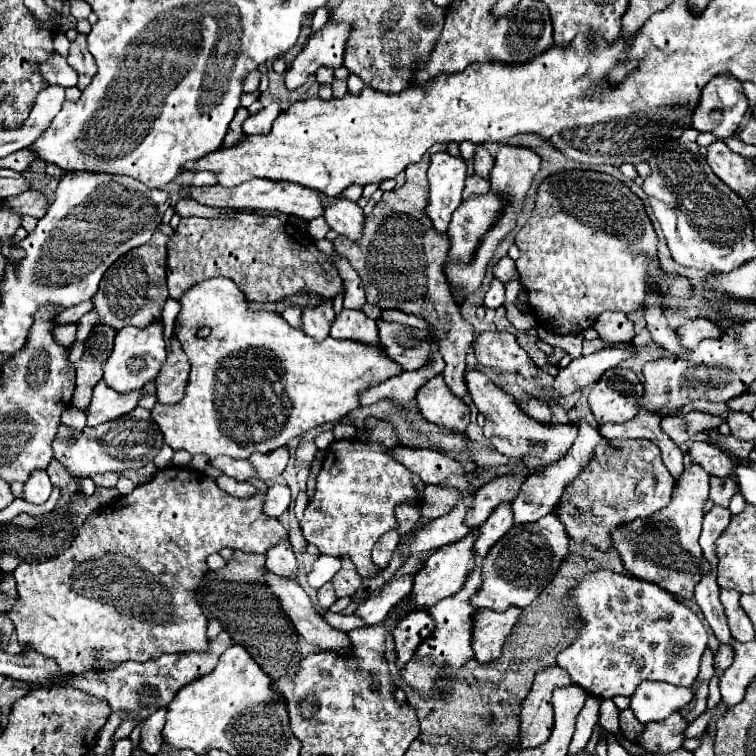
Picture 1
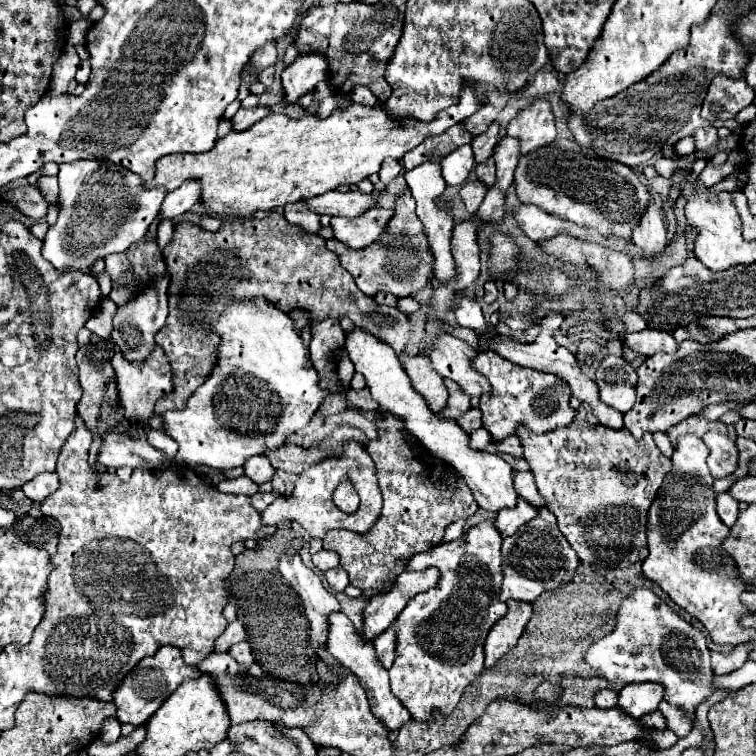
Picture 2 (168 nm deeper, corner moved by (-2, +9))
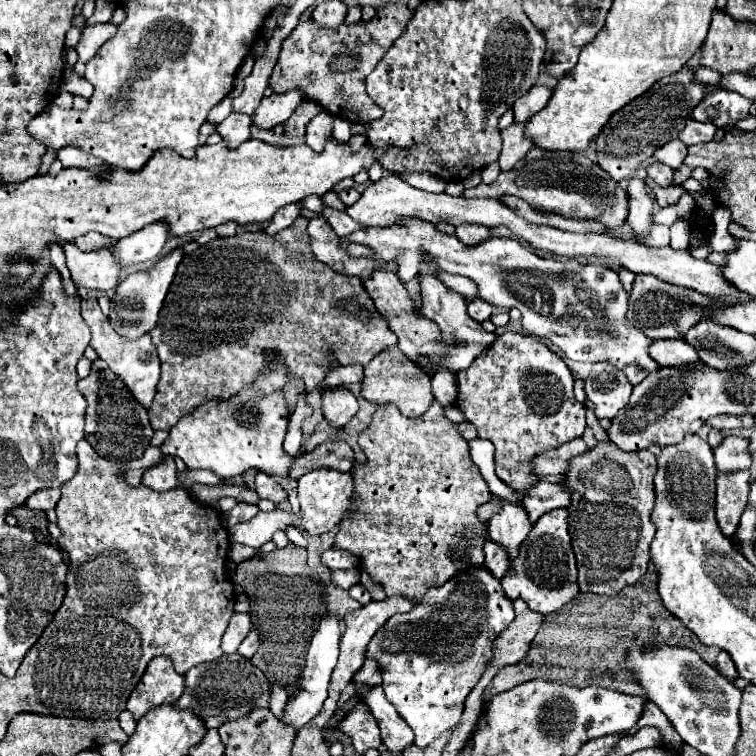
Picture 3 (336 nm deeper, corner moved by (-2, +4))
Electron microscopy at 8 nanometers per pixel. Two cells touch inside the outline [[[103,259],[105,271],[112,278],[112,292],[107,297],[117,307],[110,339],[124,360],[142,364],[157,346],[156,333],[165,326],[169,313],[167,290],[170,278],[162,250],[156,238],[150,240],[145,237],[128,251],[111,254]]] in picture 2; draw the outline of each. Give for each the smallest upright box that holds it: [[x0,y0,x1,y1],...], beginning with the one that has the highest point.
[[103,237,168,307],[110,275,169,364]]

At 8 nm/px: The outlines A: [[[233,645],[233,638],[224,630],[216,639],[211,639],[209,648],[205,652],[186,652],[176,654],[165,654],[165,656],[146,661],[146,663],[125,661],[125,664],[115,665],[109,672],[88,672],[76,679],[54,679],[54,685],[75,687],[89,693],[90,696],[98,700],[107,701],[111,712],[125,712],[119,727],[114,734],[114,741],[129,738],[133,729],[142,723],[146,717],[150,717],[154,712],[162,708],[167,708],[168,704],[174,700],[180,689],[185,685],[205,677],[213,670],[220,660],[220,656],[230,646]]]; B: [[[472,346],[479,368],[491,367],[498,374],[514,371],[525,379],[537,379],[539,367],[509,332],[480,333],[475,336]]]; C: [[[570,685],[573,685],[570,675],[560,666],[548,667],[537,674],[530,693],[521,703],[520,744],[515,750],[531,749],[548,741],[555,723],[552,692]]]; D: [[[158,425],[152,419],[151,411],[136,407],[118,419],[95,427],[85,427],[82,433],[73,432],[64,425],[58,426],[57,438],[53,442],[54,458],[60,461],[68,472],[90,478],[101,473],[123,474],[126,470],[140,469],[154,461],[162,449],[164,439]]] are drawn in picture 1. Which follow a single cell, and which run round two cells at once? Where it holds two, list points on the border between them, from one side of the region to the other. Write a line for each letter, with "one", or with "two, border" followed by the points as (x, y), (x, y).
A: one
B: one
C: one
D: one

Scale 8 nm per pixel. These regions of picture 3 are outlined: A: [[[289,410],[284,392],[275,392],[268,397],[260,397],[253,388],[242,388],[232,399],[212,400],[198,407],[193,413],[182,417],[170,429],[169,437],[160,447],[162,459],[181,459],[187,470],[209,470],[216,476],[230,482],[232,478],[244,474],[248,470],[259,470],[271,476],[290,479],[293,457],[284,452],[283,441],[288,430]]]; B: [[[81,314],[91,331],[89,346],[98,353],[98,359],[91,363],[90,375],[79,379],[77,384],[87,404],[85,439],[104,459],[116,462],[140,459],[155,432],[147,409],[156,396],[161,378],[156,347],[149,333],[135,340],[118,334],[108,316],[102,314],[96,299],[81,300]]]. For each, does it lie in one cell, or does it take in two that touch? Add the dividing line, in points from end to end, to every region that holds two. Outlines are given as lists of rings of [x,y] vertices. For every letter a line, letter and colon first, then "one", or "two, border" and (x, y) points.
A: one
B: two, border (98, 358), (107, 364), (125, 384), (125, 387), (132, 396), (146, 409)

